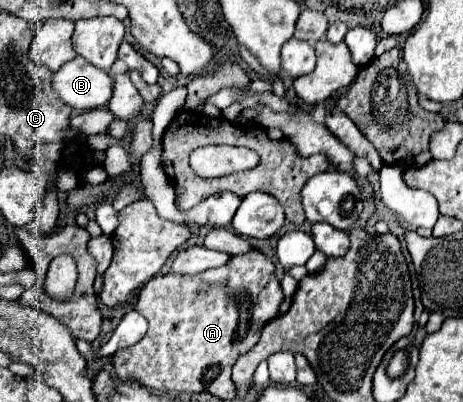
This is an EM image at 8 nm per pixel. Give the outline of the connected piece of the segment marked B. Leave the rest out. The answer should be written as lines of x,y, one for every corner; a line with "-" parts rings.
75,57
53,73
51,87
69,107
89,111
103,107
111,99
113,79
107,71
99,71
83,57

